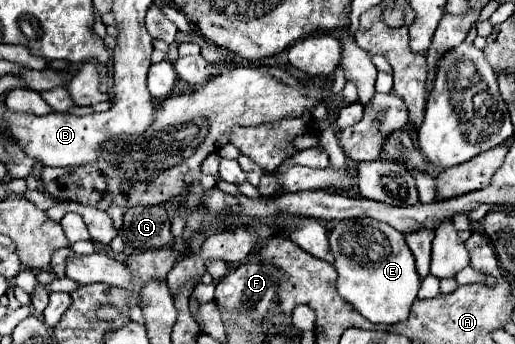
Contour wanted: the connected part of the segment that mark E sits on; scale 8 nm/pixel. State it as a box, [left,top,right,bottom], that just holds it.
[329,217,421,325]

